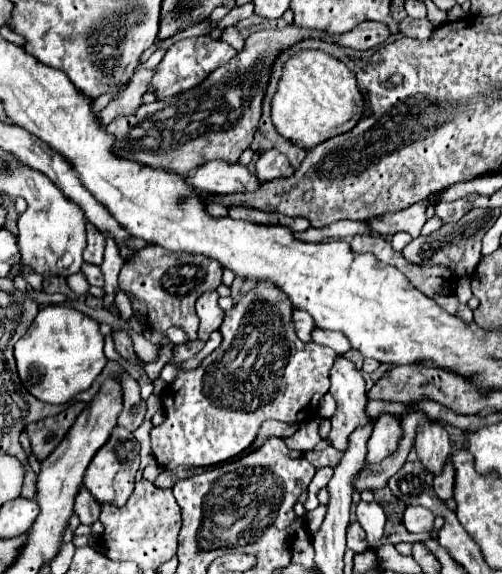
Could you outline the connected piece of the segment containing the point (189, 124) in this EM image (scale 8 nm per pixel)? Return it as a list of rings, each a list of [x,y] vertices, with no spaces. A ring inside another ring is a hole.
[[[365,21],[345,35],[329,35],[327,31],[311,31],[297,25],[257,31],[245,39],[243,51],[239,51],[223,67],[217,67],[203,83],[193,87],[193,91],[183,91],[181,95],[143,105],[137,109],[137,113],[113,121],[107,127],[109,135],[115,137],[113,153],[141,165],[173,171],[177,175],[189,175],[199,165],[205,165],[213,159],[237,163],[239,155],[251,145],[257,131],[261,105],[275,59],[287,47],[309,37],[357,51],[367,51],[385,43],[389,39],[389,29],[383,23]],[[231,85],[239,85],[239,91],[231,89]],[[139,127],[141,131],[135,131]]]

